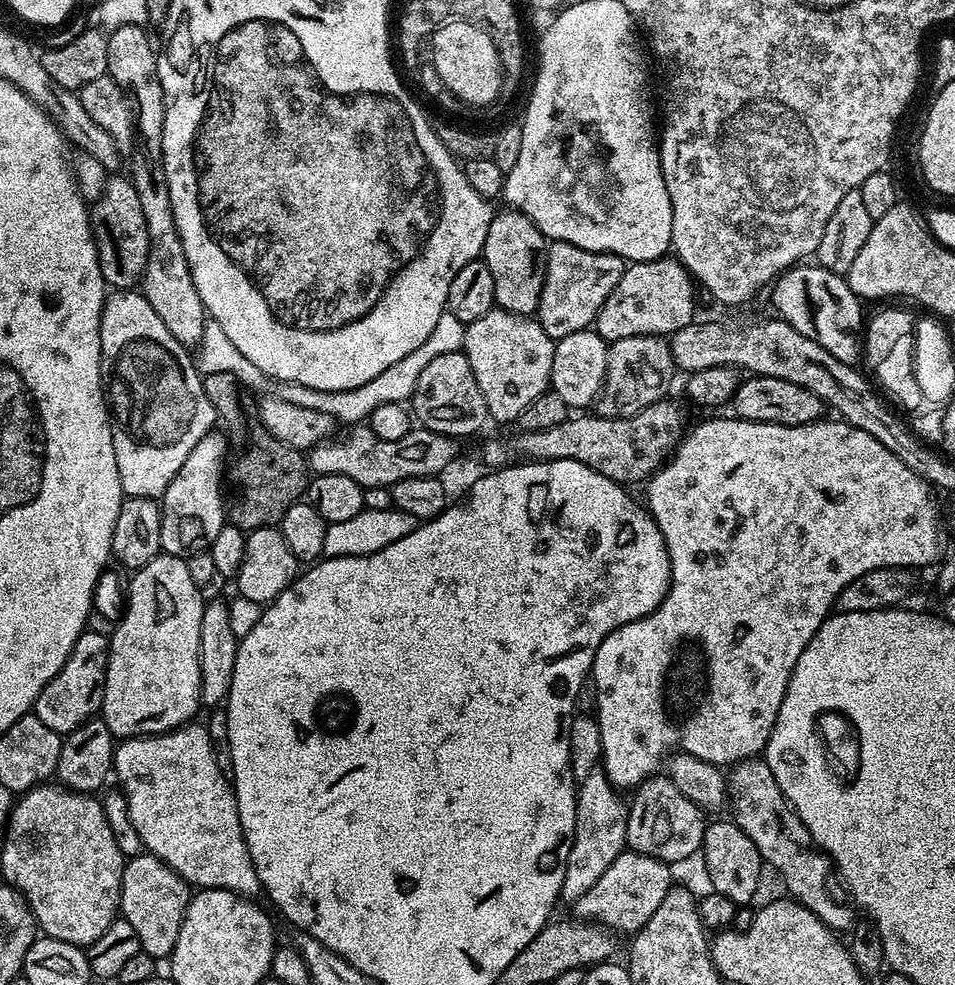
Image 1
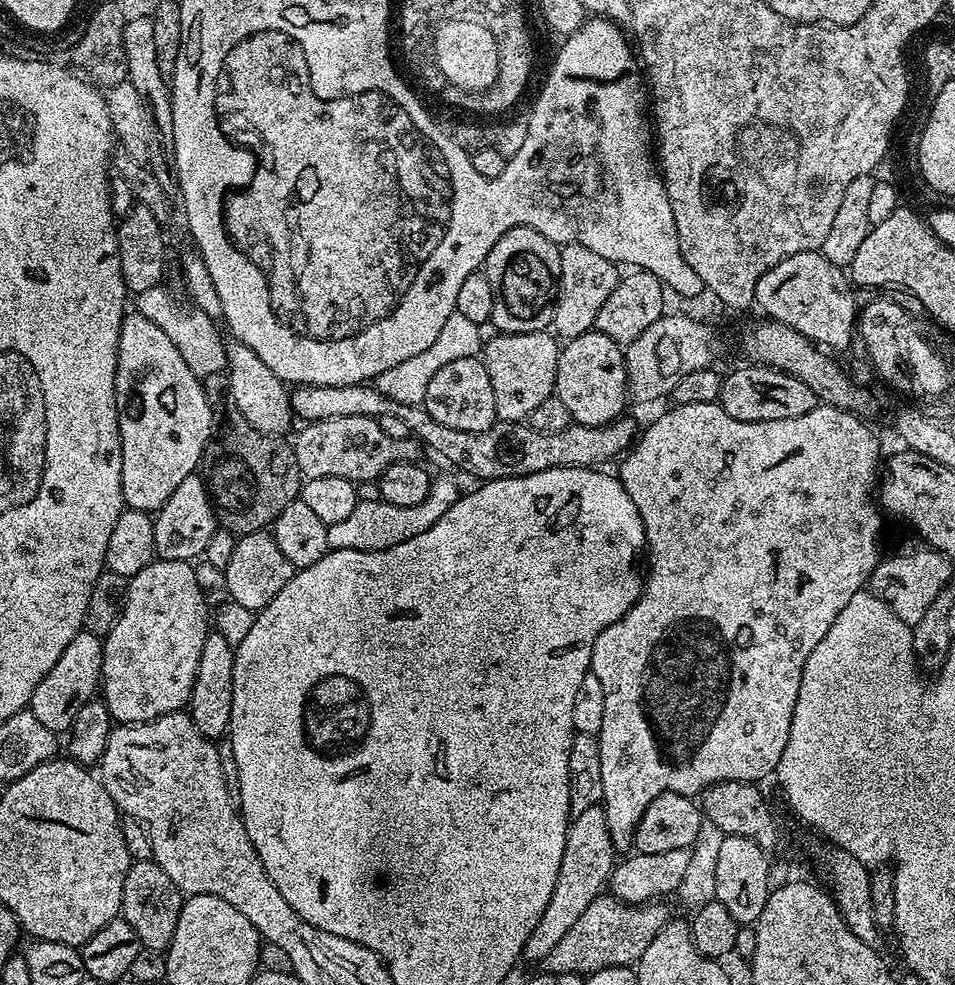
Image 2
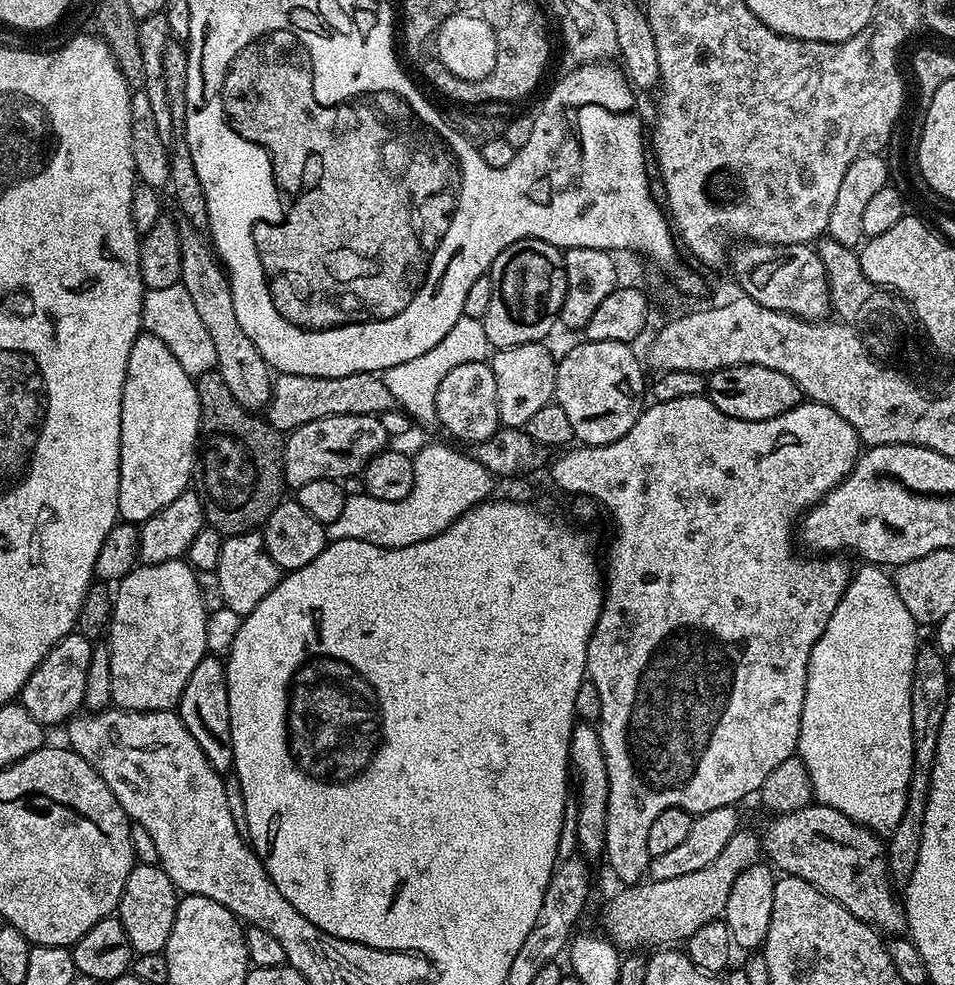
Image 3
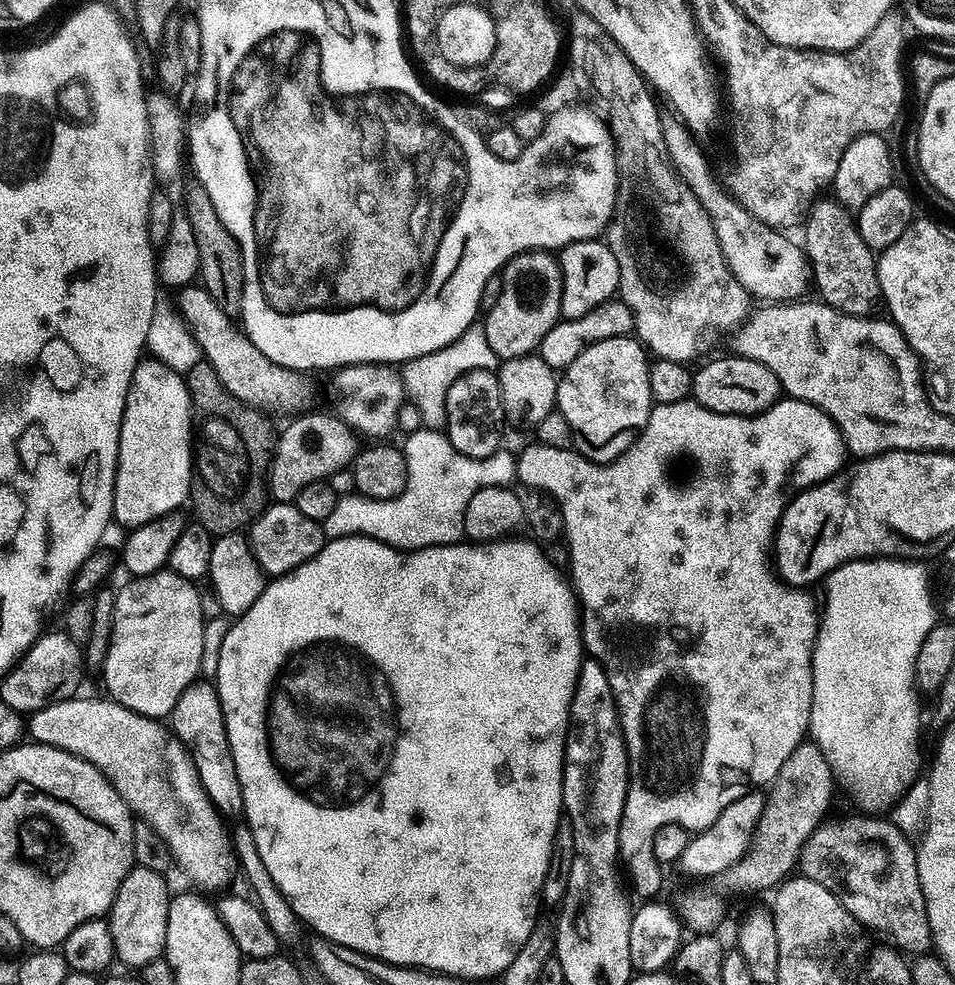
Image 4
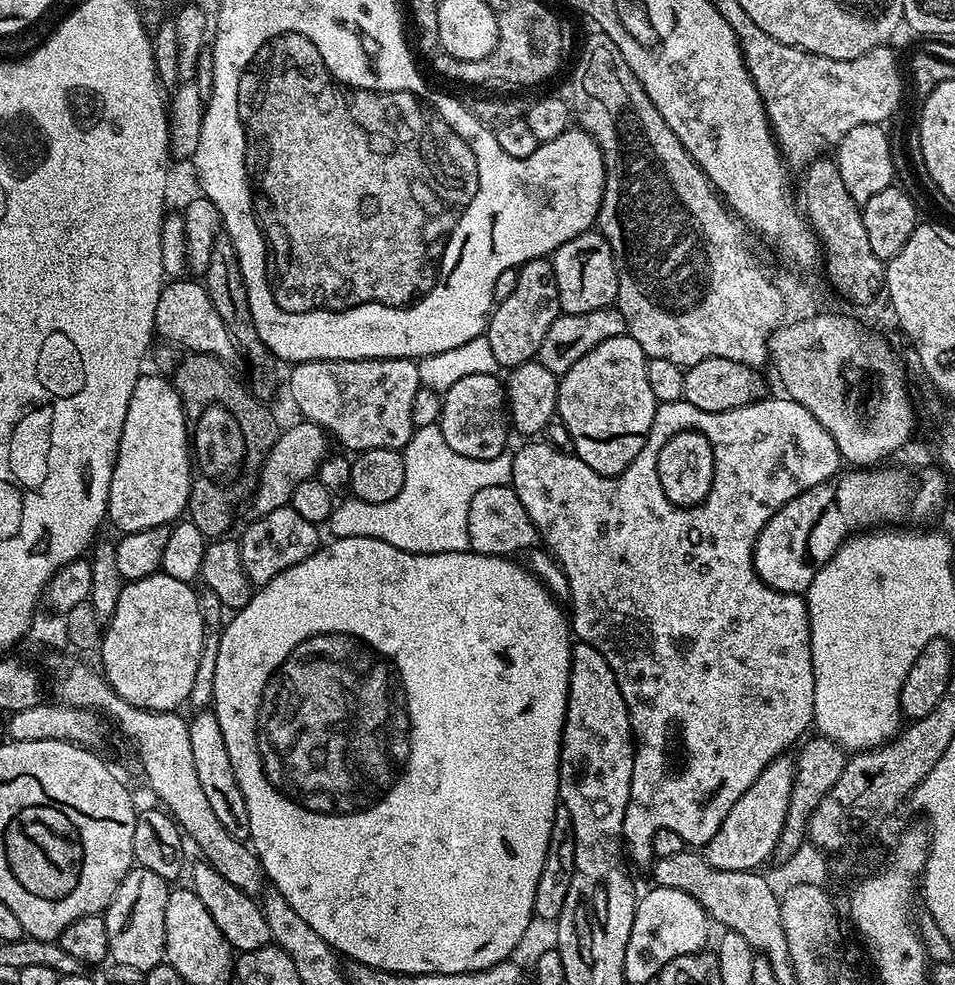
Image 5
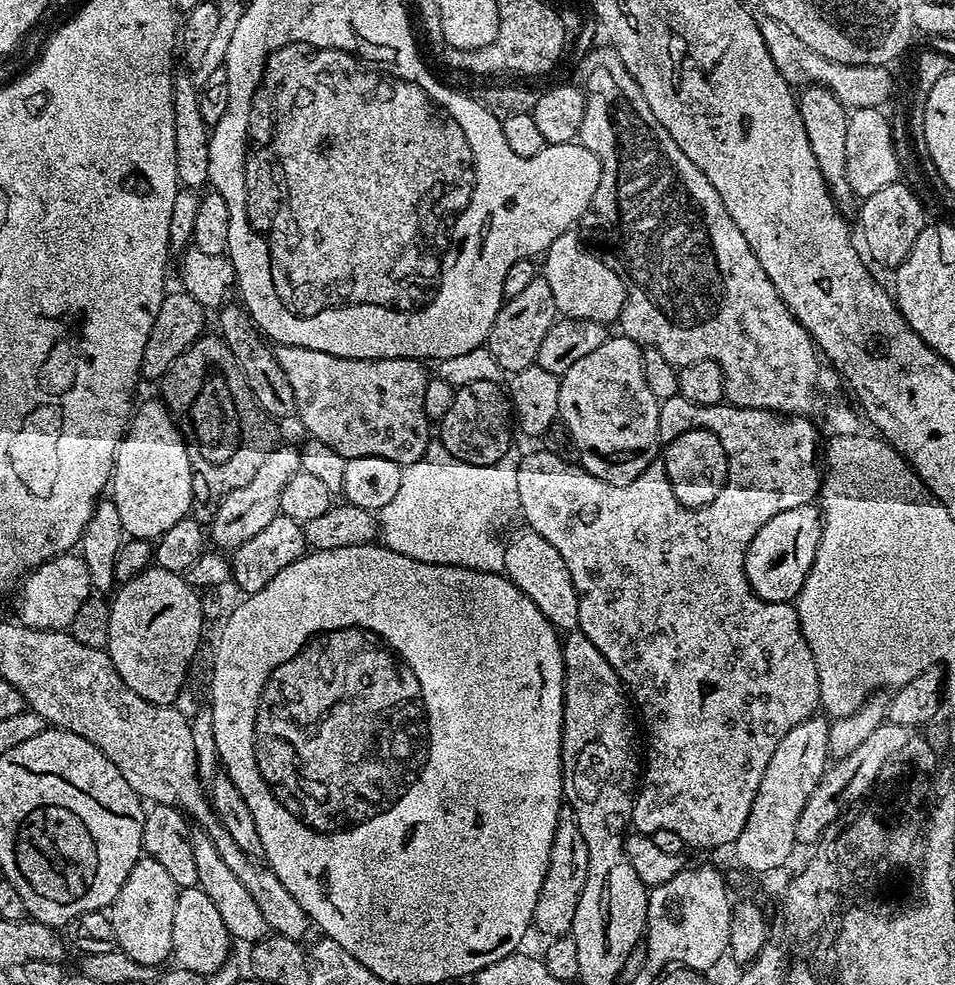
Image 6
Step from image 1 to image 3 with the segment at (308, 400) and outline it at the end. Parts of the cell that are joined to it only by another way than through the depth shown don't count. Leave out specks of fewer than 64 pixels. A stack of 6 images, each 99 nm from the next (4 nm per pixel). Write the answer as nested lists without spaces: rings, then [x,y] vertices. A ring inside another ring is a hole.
[[[180,283],[165,286],[163,290],[147,289],[142,302],[140,315],[142,328],[147,335],[159,338],[169,348],[170,354],[186,370],[190,377],[201,376],[216,368],[214,342],[210,334],[206,334],[206,326],[202,326],[202,318],[198,318],[198,310],[194,310],[194,301]],[[463,315],[458,318],[458,322],[454,322],[454,327],[446,334],[446,338],[442,338],[442,342],[438,342],[438,346],[426,350],[426,354],[418,354],[418,358],[410,358],[410,362],[385,368],[382,379],[390,389],[390,394],[394,394],[397,405],[412,417],[417,425],[435,429],[438,424],[436,399],[446,374],[450,374],[450,370],[462,366],[465,362],[485,362],[493,352],[490,338],[486,338],[483,320]]]

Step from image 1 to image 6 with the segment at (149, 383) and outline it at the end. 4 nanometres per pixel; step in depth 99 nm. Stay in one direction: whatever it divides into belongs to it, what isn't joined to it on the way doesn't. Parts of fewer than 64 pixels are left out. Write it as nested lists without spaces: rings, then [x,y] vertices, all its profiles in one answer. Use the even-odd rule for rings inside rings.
[[[153,398],[145,404],[137,403],[124,439],[116,447],[110,477],[110,499],[118,508],[118,518],[125,533],[133,540],[152,542],[166,534],[174,522],[185,519],[194,508],[192,480],[194,484],[184,435],[176,427],[163,400]]]

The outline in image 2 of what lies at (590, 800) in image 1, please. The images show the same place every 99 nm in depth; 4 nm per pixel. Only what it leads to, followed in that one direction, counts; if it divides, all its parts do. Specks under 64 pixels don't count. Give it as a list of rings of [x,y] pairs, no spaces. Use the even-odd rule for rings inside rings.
[[[603,807],[582,810],[582,814],[571,817],[566,834],[566,850],[562,850],[562,866],[558,866],[558,882],[554,882],[554,894],[550,894],[550,902],[546,910],[542,910],[542,918],[538,926],[534,926],[534,934],[526,938],[525,961],[544,961],[546,954],[550,954],[559,939],[569,932],[570,926],[578,922],[586,906],[590,906],[590,902],[594,902],[594,898],[605,891],[617,860],[618,853],[610,842],[610,826],[606,826]]]

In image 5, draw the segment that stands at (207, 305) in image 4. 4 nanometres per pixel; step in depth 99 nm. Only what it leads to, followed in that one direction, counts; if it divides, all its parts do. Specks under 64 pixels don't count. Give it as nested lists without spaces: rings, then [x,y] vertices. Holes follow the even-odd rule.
[[[172,278],[165,283],[163,290],[158,294],[158,310],[154,310],[156,323],[155,335],[161,341],[175,346],[177,349],[187,350],[189,353],[207,352],[225,362],[232,362],[238,347],[226,326],[222,324],[218,311],[210,300],[205,285],[196,278]]]

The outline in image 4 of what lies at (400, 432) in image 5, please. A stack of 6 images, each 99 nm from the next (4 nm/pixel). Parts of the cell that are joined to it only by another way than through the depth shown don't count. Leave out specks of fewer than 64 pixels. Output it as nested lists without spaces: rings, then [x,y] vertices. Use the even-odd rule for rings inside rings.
[[[353,364],[335,373],[336,384],[344,395],[342,419],[353,431],[368,438],[388,438],[397,431],[398,410],[406,403],[404,384],[395,367],[387,364]]]

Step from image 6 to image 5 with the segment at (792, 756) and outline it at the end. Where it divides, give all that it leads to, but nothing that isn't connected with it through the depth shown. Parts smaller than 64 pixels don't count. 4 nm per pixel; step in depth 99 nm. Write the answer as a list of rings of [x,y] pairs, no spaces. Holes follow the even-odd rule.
[[[788,754],[778,757],[773,764],[766,766],[766,770],[762,770],[762,774],[758,774],[754,786],[750,786],[750,790],[746,790],[746,794],[742,794],[742,798],[738,798],[738,802],[734,802],[734,806],[730,806],[730,814],[726,814],[718,834],[714,834],[714,838],[710,838],[710,842],[703,849],[702,855],[705,860],[710,862],[710,866],[714,866],[718,870],[750,872],[759,869],[761,867],[759,864],[767,865],[769,863],[767,860],[774,856],[784,829],[795,777],[796,762]]]

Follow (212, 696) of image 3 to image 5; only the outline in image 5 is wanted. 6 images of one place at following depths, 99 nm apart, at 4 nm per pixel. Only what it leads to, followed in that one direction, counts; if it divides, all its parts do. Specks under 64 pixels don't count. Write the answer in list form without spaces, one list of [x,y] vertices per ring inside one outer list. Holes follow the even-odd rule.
[[[200,710],[196,717],[188,720],[190,751],[194,753],[194,770],[198,773],[198,782],[206,799],[210,801],[210,810],[218,817],[218,822],[230,830],[234,838],[247,841],[250,837],[250,814],[246,810],[246,798],[234,778],[234,766],[230,766],[230,750],[226,750],[226,738],[222,738],[222,726],[218,726],[215,711]]]

